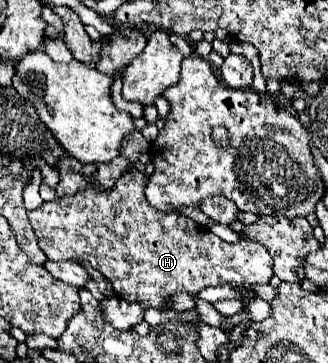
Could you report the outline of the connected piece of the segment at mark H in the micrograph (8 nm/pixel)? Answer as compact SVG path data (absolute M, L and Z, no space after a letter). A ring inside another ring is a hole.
M131 170L123 174L111 192L101 190L81 190L71 198L55 198L53 202L43 202L43 206L29 212L29 222L35 230L41 250L49 260L63 262L87 262L95 270L99 270L113 286L115 294L125 302L141 302L151 308L167 308L171 306L171 296L177 292L199 294L207 286L229 284L237 292L241 292L243 300L255 298L253 286L269 284L273 276L273 258L265 250L265 246L257 240L239 240L237 244L223 242L219 236L209 232L209 228L197 224L195 220L181 214L163 214L149 206L145 198L147 176L139 170Z

